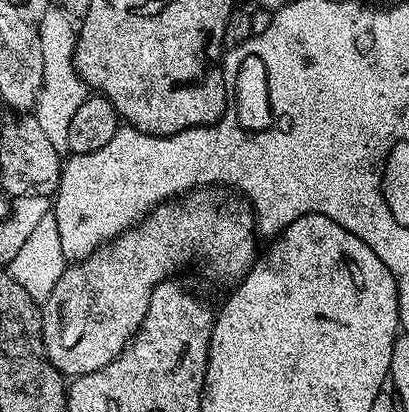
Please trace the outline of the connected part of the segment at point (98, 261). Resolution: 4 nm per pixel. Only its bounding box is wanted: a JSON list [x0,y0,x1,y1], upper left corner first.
[40,184,260,380]

